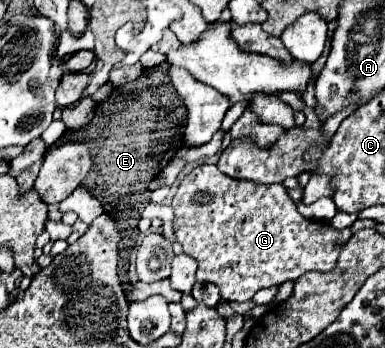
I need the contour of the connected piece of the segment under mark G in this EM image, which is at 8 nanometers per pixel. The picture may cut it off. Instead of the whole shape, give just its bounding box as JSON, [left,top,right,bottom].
[171,164,353,302]

